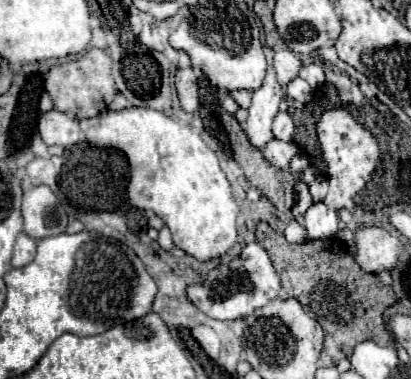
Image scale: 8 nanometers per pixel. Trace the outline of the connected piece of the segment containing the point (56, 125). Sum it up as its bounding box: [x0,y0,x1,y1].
[38,111,82,147]

